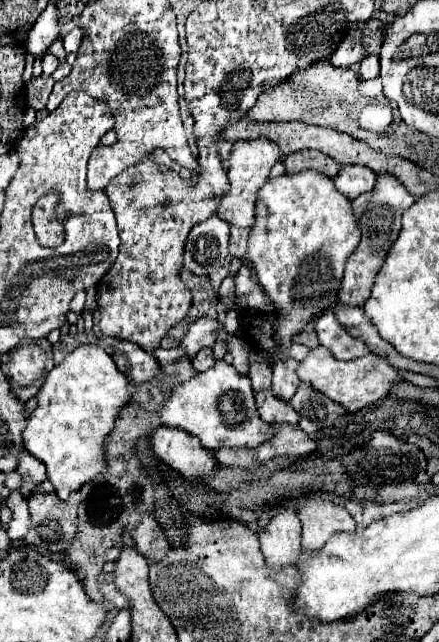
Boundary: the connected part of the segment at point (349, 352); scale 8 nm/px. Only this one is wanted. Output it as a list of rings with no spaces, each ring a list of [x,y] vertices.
[[[325,311],[323,315],[317,317],[315,331],[319,337],[319,343],[331,351],[335,359],[355,359],[367,355],[367,345],[361,339],[351,337],[343,325],[335,319],[331,311]]]

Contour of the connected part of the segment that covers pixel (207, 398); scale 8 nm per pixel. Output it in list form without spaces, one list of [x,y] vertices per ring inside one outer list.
[[[223,359],[203,373],[195,373],[189,381],[173,387],[171,395],[161,403],[159,417],[163,425],[185,429],[201,439],[205,449],[219,447],[257,447],[271,435],[269,423],[261,421],[255,409],[249,377],[243,377]]]

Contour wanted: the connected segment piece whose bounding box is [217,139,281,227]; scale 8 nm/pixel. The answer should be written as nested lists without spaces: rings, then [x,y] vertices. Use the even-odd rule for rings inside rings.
[[[255,139],[255,141],[237,141],[233,143],[233,149],[229,153],[229,167],[227,167],[227,179],[229,179],[229,191],[223,195],[223,201],[219,203],[217,217],[227,221],[233,227],[251,227],[253,225],[253,215],[255,215],[255,195],[259,187],[267,181],[269,169],[281,159],[281,151],[275,143]]]

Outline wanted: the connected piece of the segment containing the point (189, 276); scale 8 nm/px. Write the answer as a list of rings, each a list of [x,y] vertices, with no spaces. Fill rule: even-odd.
[[[185,269],[179,271],[179,277],[183,279],[183,283],[191,289],[193,293],[193,303],[191,309],[187,313],[187,317],[183,319],[183,325],[189,325],[191,321],[199,319],[199,317],[211,317],[217,319],[217,291],[213,289],[213,285],[209,283],[207,277],[197,277]]]

